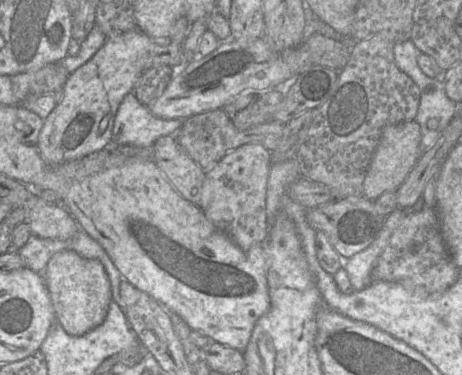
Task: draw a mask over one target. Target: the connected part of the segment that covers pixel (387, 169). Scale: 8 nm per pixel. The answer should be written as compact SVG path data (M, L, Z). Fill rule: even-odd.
M405 121L386 126L378 141L363 181L363 196L375 201L381 194L397 191L419 157L421 132L415 121Z

